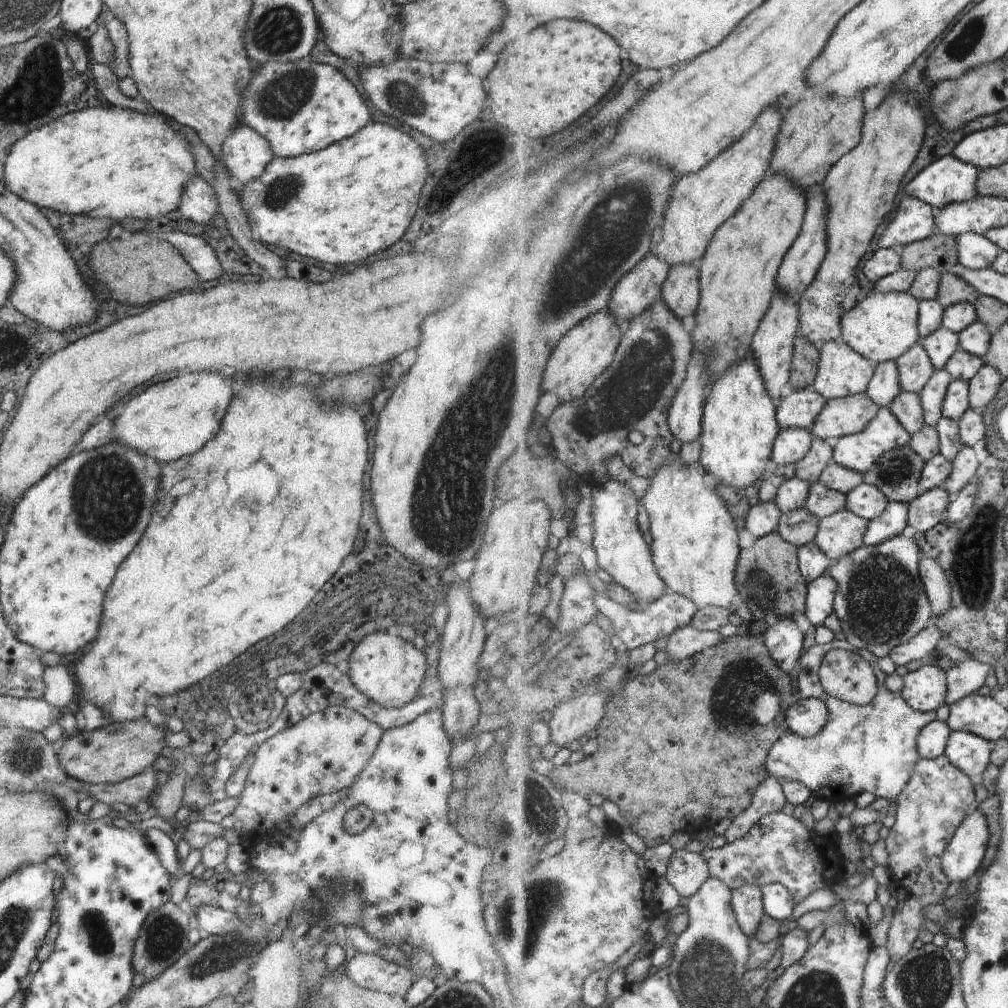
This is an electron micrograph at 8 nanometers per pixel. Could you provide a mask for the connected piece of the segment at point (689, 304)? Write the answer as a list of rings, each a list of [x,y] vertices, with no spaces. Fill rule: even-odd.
[[[700,264],[674,265],[669,280],[665,282],[663,299],[692,333],[702,300]]]

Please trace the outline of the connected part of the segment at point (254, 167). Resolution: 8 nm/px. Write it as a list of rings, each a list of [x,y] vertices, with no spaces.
[[[246,125],[226,138],[221,151],[226,170],[243,186],[258,178],[276,157],[270,143]]]

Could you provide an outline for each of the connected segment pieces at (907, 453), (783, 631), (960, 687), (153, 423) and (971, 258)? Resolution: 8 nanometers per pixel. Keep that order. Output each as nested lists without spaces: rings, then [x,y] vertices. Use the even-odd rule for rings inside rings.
[[[910,444],[892,449],[865,474],[865,482],[879,486],[892,501],[910,504],[921,494],[921,478],[928,464]]]
[[[783,619],[768,629],[766,644],[771,655],[784,672],[789,673],[801,664],[804,656],[804,632],[798,628],[795,619]]]
[[[972,659],[970,662],[956,664],[954,668],[946,671],[948,684],[950,684],[949,702],[947,704],[952,706],[965,696],[977,693],[986,684],[986,676],[990,674],[990,668],[994,667],[994,665]]]
[[[216,372],[182,374],[174,380],[152,384],[142,394],[118,408],[115,438],[143,455],[155,458],[160,465],[198,452],[220,430],[220,422],[232,402],[232,378]]]
[[[978,233],[961,234],[959,249],[961,250],[961,263],[969,269],[976,270],[993,267],[1004,251],[988,236]]]

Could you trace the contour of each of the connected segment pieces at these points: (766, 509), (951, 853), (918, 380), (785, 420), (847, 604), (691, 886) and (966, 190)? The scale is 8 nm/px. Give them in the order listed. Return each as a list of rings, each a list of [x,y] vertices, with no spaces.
[[[762,500],[754,505],[746,518],[746,528],[741,534],[741,546],[752,548],[758,540],[779,530],[783,517],[783,510],[776,502]]]
[[[974,808],[957,830],[957,836],[943,859],[945,871],[953,881],[970,880],[984,864],[992,830],[982,810]]]
[[[918,341],[897,362],[901,372],[903,390],[919,395],[926,388],[926,385],[933,380],[934,373],[937,372],[937,368],[922,341]]]
[[[814,388],[793,390],[779,406],[778,418],[784,429],[808,429],[812,432],[828,405],[826,395]]]
[[[904,533],[878,546],[866,545],[863,549],[858,549],[832,562],[827,574],[837,578],[841,584],[835,602],[835,613],[841,618],[843,630],[847,636],[846,640],[859,649],[869,650],[883,659],[890,657],[897,646],[905,645],[924,629],[937,624],[933,603],[921,575],[923,557],[916,540]]]
[[[686,849],[678,850],[672,859],[667,880],[681,896],[692,898],[711,877],[711,868],[704,856]]]
[[[948,155],[935,163],[931,163],[924,172],[921,172],[907,184],[905,190],[908,195],[930,203],[938,211],[956,203],[976,200],[981,194],[979,191],[981,173],[982,170],[976,165],[962,162],[962,159],[955,155]]]

